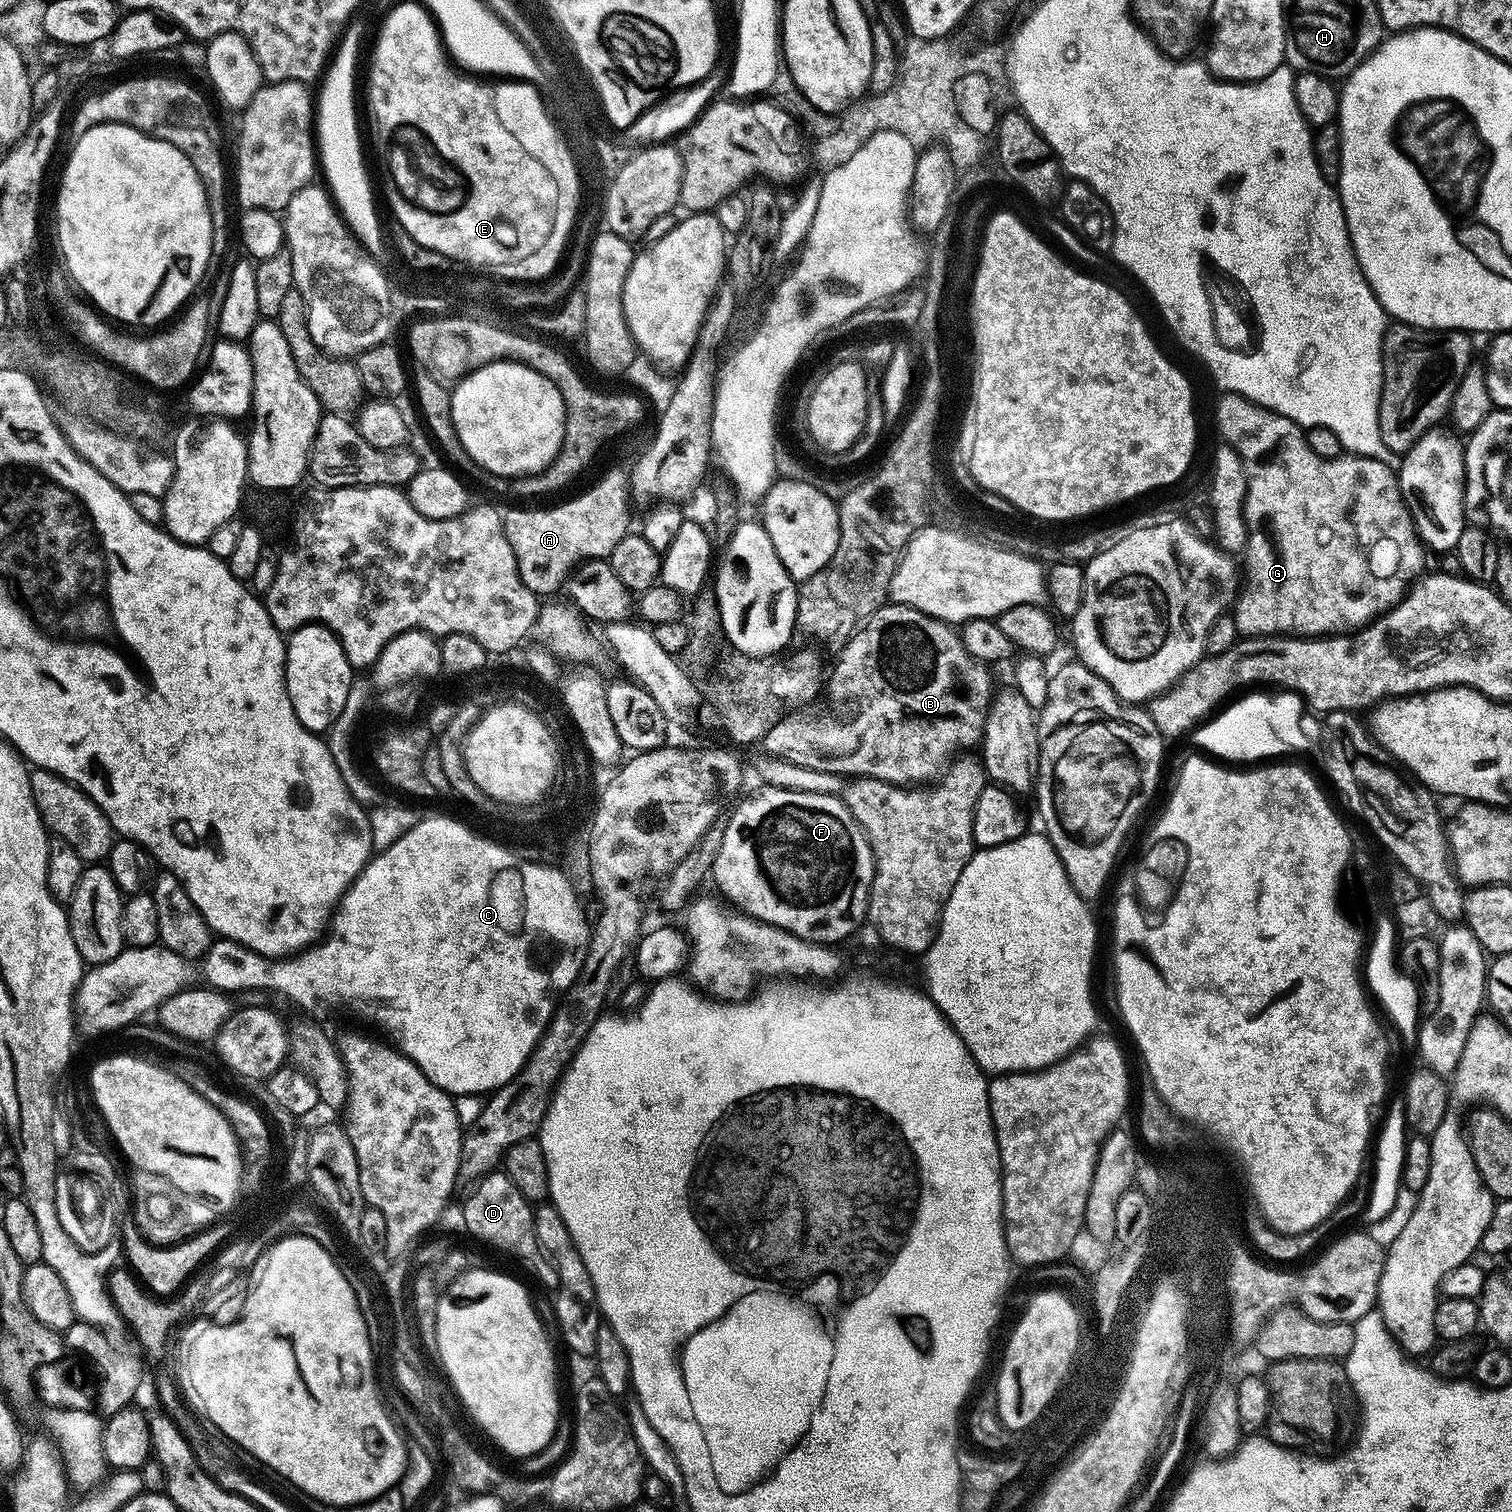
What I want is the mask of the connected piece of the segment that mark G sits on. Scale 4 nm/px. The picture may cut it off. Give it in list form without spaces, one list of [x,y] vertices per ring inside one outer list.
[[[1224,392],[1216,404],[1216,428],[1220,431],[1220,440],[1231,446],[1242,458],[1248,485],[1244,499],[1244,521],[1248,527],[1248,544],[1242,553],[1242,587],[1234,601],[1236,630],[1241,637],[1257,636],[1298,636],[1301,638],[1319,638],[1337,634],[1351,634],[1391,610],[1399,600],[1403,600],[1413,583],[1420,579],[1424,568],[1426,545],[1416,532],[1416,523],[1408,512],[1408,504],[1400,493],[1400,481],[1397,473],[1381,460],[1372,460],[1368,456],[1341,454],[1332,460],[1318,458],[1310,450],[1305,429],[1290,418],[1274,410],[1255,404],[1244,396],[1233,392]]]

